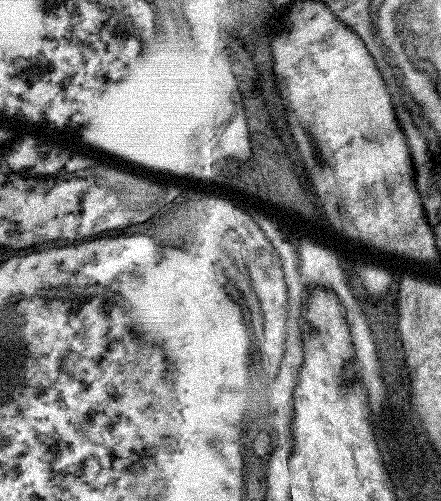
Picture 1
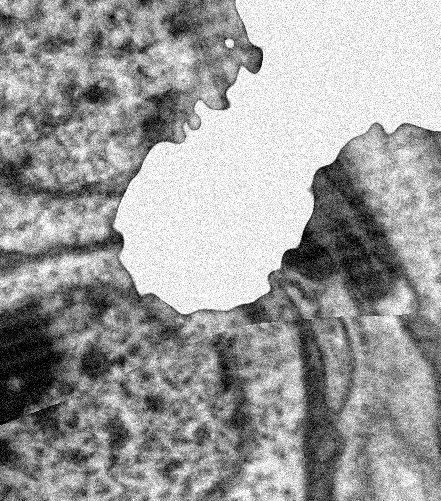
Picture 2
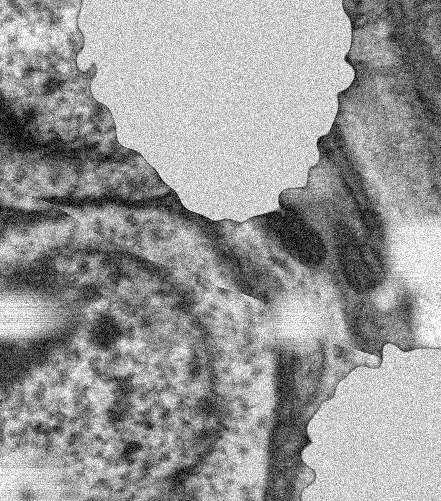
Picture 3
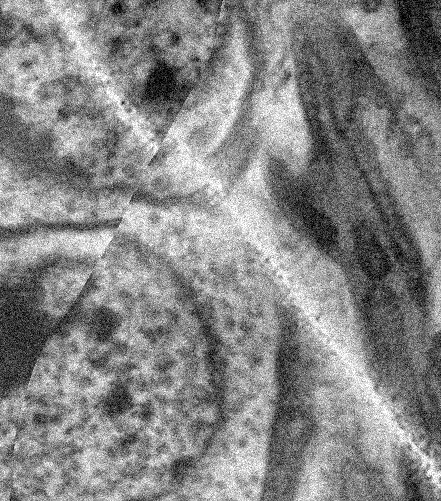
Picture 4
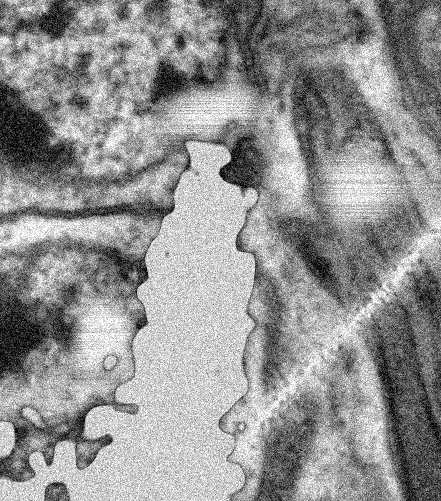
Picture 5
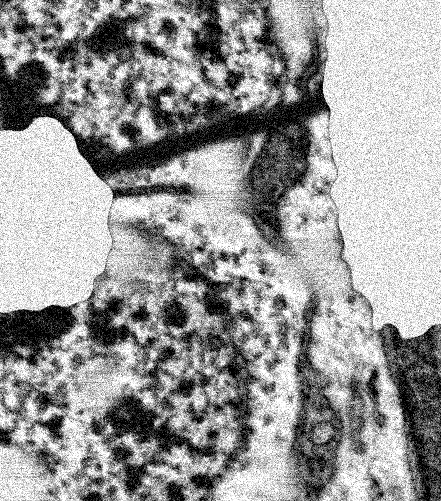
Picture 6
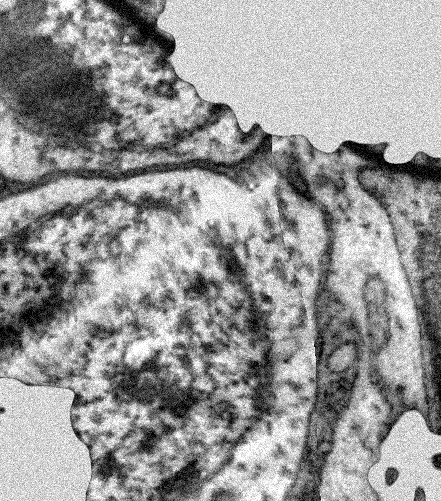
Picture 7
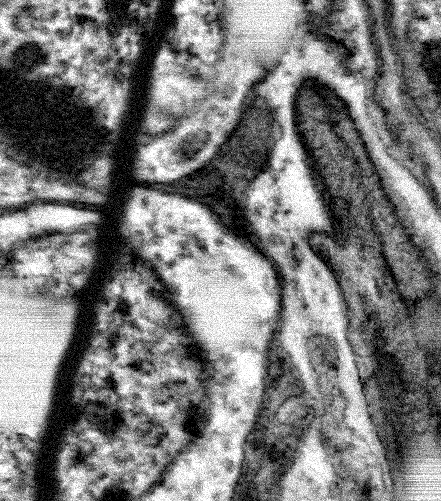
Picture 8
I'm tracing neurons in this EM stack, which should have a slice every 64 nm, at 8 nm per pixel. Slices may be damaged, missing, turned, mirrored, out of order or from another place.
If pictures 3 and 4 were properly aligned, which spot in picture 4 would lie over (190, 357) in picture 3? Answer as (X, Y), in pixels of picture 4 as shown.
(187, 349)

